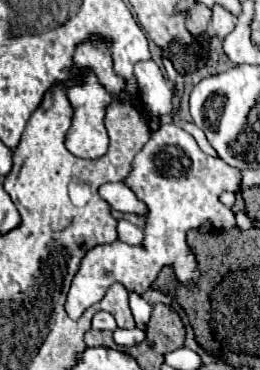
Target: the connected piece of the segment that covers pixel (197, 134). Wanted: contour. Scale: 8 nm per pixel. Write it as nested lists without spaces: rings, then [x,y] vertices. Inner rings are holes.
[[[183,124],[183,130],[187,130],[187,132],[197,140],[197,144],[199,144],[199,148],[201,148],[203,152],[207,152],[209,156],[217,156],[217,152],[215,152],[215,150],[211,148],[211,144],[207,142],[203,130],[199,130],[195,124]]]

